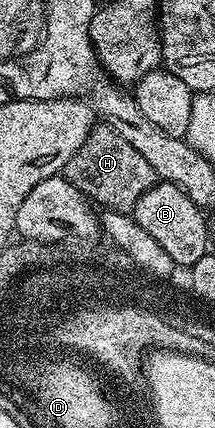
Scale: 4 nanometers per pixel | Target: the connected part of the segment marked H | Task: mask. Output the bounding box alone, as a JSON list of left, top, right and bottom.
[64,124,159,211]

